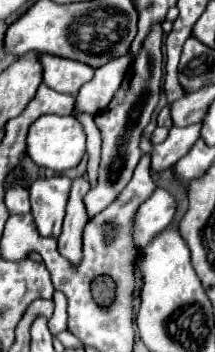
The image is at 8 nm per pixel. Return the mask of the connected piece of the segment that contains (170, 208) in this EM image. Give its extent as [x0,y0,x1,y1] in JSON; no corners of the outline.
[134,188,178,248]

